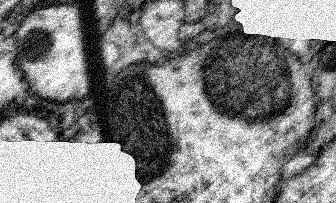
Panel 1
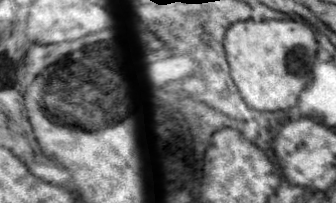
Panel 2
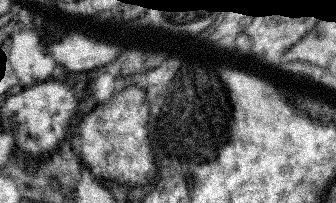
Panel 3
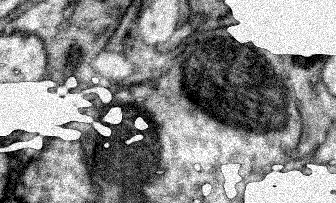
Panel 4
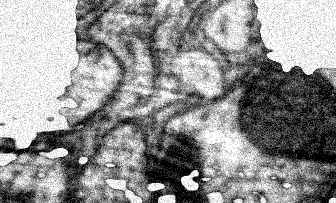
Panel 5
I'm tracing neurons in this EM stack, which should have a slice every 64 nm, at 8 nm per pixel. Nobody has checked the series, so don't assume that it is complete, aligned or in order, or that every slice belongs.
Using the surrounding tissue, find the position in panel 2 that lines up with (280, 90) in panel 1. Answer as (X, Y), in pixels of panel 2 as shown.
(57, 100)

